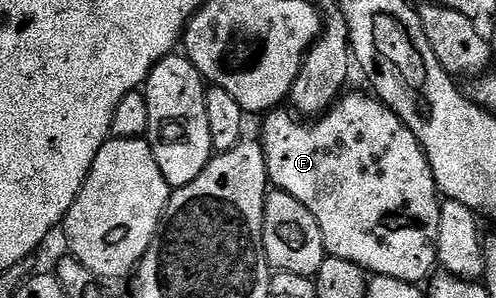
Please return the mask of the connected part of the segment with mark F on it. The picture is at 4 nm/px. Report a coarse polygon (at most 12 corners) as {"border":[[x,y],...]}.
{"border":[[369,92],[265,114],[269,184],[329,256],[425,282],[442,201]]}

